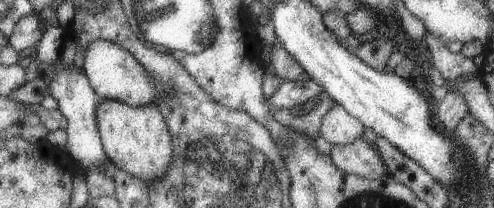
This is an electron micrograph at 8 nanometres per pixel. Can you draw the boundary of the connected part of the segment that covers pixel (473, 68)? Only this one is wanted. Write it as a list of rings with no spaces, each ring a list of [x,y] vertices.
[[[425,33],[423,41],[431,53],[431,63],[439,71],[444,80],[459,79],[478,73],[478,64],[472,59],[465,58],[460,53],[452,54],[447,50],[447,42],[436,38],[432,33]]]

